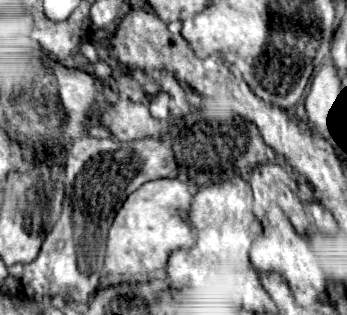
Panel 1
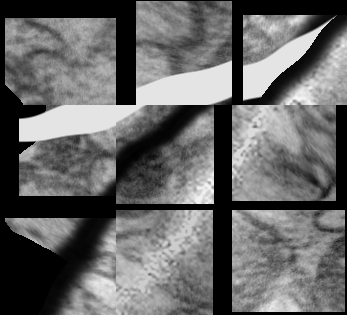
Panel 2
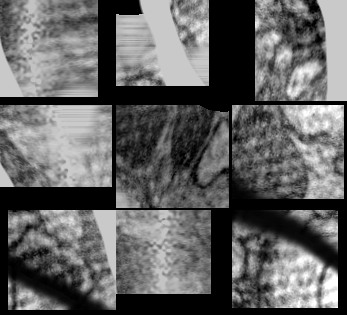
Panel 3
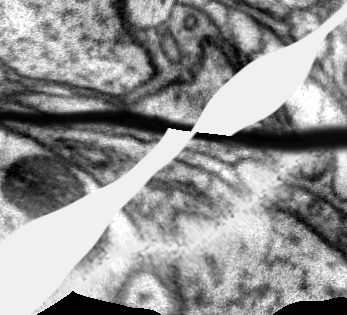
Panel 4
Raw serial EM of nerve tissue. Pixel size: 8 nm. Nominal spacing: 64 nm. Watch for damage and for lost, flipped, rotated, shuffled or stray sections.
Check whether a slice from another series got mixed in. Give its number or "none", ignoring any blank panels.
4

